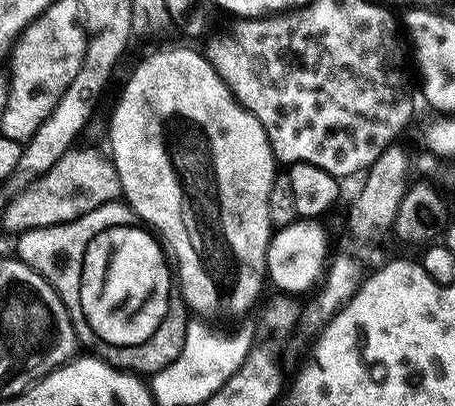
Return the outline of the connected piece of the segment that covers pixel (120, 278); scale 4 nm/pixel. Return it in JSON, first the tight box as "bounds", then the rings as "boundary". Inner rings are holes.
{"bounds":[78,225,173,348],"boundary":[[[131,225],[111,226],[109,232],[101,232],[89,244],[85,272],[78,284],[78,309],[101,341],[139,348],[165,320],[173,293],[173,266],[160,239],[150,229]]]}

